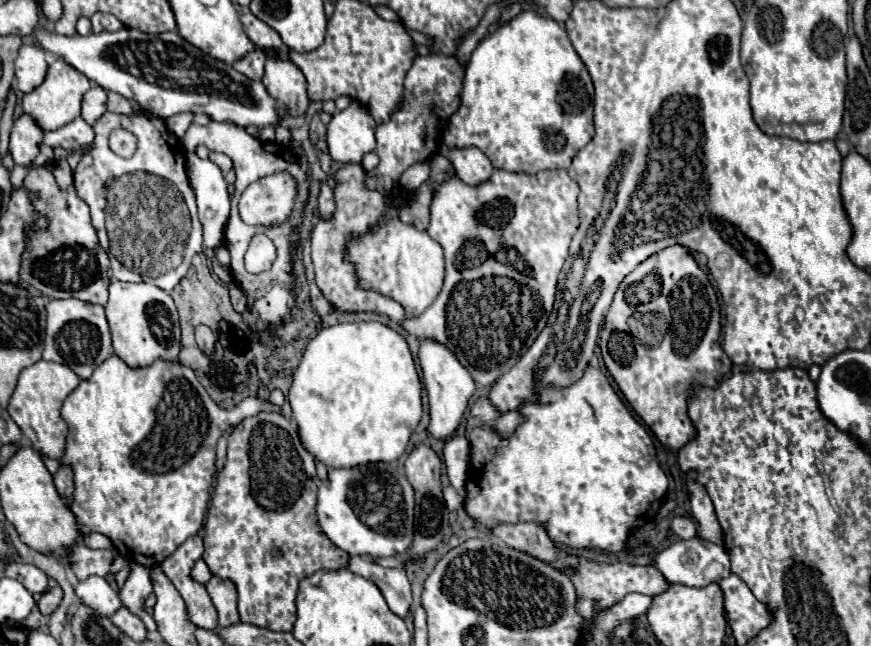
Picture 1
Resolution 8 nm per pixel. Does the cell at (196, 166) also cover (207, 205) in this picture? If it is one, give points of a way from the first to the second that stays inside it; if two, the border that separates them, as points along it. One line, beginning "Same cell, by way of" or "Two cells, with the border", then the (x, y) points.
Same cell, by way of (204, 186)

